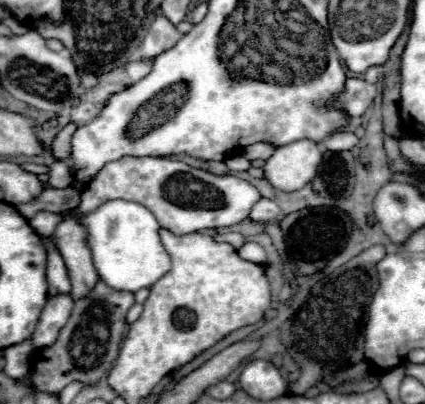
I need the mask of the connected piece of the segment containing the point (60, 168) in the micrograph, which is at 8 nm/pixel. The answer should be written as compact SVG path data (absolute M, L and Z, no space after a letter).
M57 160L57 162L53 162L49 166L47 176L49 176L49 182L47 182L49 188L65 188L65 186L69 186L71 168L69 168L69 164L65 160Z

